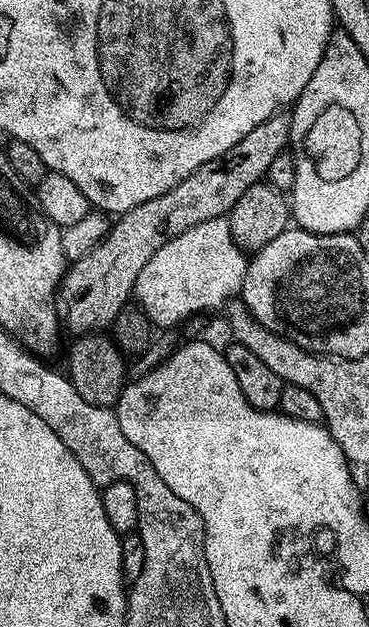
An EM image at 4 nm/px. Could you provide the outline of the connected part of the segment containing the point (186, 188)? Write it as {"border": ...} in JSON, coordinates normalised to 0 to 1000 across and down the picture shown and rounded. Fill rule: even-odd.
{"border":[[[770,182],[721,188],[721,195],[688,201],[688,207],[678,207],[678,214],[667,214],[667,220],[656,220],[656,226],[623,233],[623,239],[612,239],[612,246],[537,265],[537,271],[526,271],[526,278],[493,284],[493,290],[482,290],[482,297],[450,303],[450,309],[428,309],[428,316],[407,316],[407,322],[385,322],[333,340],[317,349],[325,352],[317,357],[312,352],[295,362],[293,375],[279,376],[255,391],[244,405],[182,423],[157,467],[171,490],[173,485],[184,490],[168,498],[168,510],[182,528],[187,523],[195,528],[192,534],[211,537],[230,533],[260,533],[301,520],[331,493],[360,477],[369,445],[374,437],[385,437],[385,424],[396,424],[396,418],[407,418],[412,407],[428,399],[439,399],[439,392],[450,392],[450,386],[482,380],[482,373],[515,367],[547,354],[569,354],[593,344],[615,346],[626,340],[634,322],[645,322],[645,316],[656,316],[656,309],[667,309],[667,303],[678,303],[678,297],[707,292],[724,282],[743,252],[751,252],[783,234],[780,215],[789,199],[789,190]]]}

